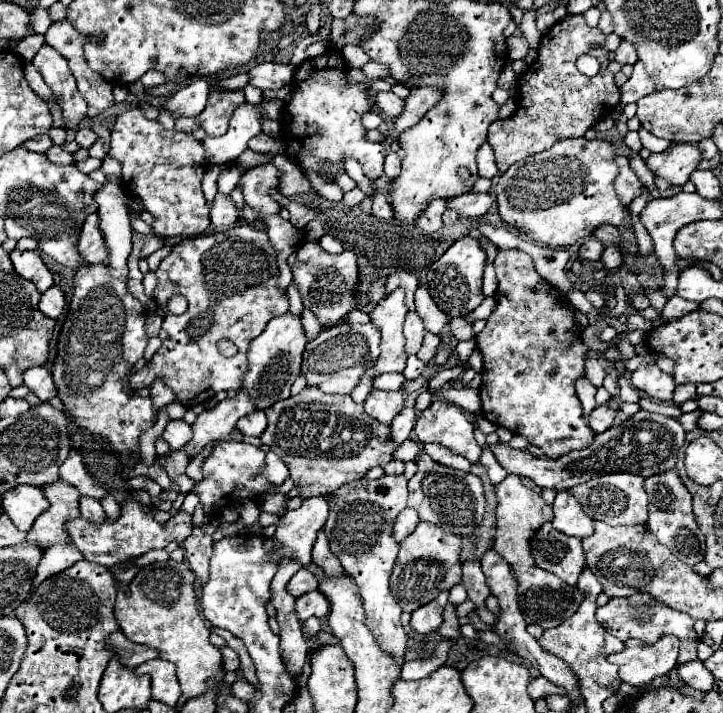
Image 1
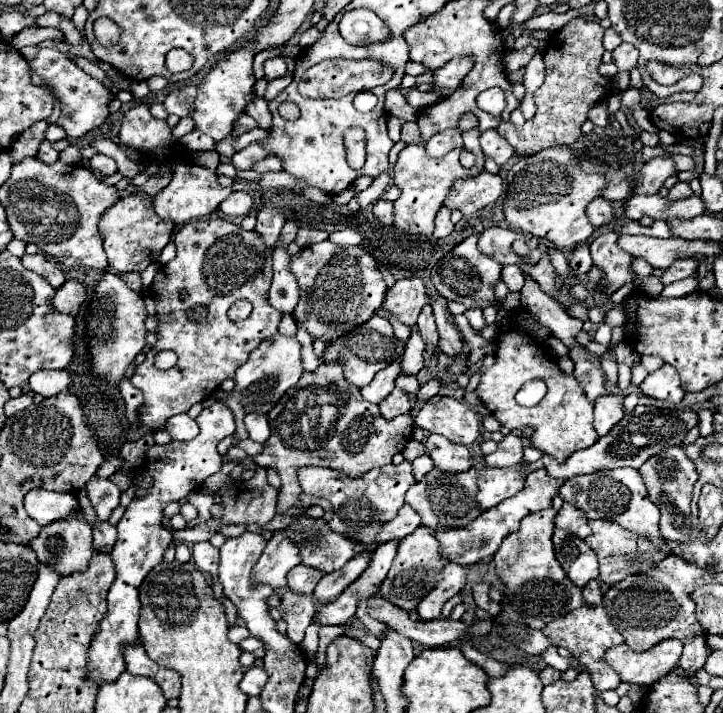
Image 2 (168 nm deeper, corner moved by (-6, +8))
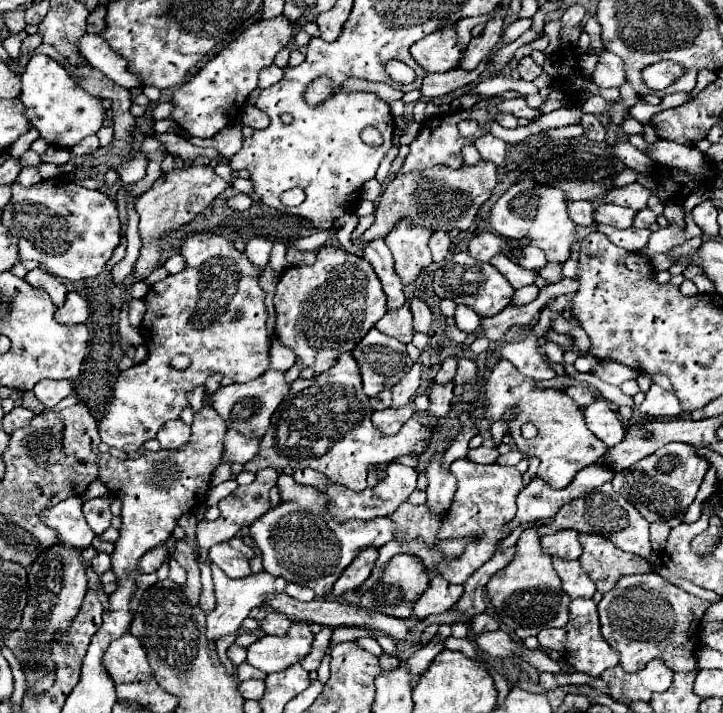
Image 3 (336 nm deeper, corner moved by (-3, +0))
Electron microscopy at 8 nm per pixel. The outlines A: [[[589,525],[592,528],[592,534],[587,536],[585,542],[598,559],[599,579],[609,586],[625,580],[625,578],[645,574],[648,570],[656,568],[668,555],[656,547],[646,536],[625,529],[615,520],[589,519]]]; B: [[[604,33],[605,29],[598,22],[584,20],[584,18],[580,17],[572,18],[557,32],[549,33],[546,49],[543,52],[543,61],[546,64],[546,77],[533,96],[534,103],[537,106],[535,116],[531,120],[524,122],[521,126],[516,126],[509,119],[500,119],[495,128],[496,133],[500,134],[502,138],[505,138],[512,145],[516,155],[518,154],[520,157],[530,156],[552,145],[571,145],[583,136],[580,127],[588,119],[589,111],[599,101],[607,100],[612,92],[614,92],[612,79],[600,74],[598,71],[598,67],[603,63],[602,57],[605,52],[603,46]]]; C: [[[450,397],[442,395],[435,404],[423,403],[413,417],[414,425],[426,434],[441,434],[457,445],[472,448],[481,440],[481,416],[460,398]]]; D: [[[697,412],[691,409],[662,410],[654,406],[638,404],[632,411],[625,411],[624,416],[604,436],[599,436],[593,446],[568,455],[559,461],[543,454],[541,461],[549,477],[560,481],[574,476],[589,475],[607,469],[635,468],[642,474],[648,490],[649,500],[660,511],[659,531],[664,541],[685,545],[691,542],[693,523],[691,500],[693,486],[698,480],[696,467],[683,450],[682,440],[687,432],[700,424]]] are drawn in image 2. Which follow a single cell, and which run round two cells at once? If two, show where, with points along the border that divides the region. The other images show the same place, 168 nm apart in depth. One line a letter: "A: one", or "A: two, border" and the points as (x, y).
A: one
B: one
C: one
D: two, border (680, 445), (662, 449), (652, 455), (638, 468)

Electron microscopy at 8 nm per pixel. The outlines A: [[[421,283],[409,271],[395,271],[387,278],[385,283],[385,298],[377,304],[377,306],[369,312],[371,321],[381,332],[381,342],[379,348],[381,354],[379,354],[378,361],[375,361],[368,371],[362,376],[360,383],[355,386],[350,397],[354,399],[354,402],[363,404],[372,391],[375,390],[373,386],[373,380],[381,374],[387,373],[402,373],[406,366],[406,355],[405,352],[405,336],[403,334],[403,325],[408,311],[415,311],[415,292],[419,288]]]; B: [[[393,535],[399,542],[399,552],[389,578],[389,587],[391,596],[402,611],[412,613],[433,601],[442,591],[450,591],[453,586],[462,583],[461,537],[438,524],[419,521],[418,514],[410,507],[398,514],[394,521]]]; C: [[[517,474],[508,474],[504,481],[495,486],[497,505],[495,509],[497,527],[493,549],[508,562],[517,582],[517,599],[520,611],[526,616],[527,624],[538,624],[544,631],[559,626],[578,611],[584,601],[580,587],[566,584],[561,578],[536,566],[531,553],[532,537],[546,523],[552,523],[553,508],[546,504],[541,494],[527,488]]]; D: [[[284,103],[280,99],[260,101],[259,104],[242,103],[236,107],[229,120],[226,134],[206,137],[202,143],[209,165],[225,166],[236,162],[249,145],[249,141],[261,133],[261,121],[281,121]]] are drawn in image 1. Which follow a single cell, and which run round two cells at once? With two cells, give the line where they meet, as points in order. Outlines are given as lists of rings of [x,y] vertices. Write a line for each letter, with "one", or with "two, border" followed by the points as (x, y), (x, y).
A: two, border (385, 295), (400, 286), (403, 290), (405, 306), (408, 310)
B: two, border (419, 521), (415, 528), (399, 543)
C: one
D: one

